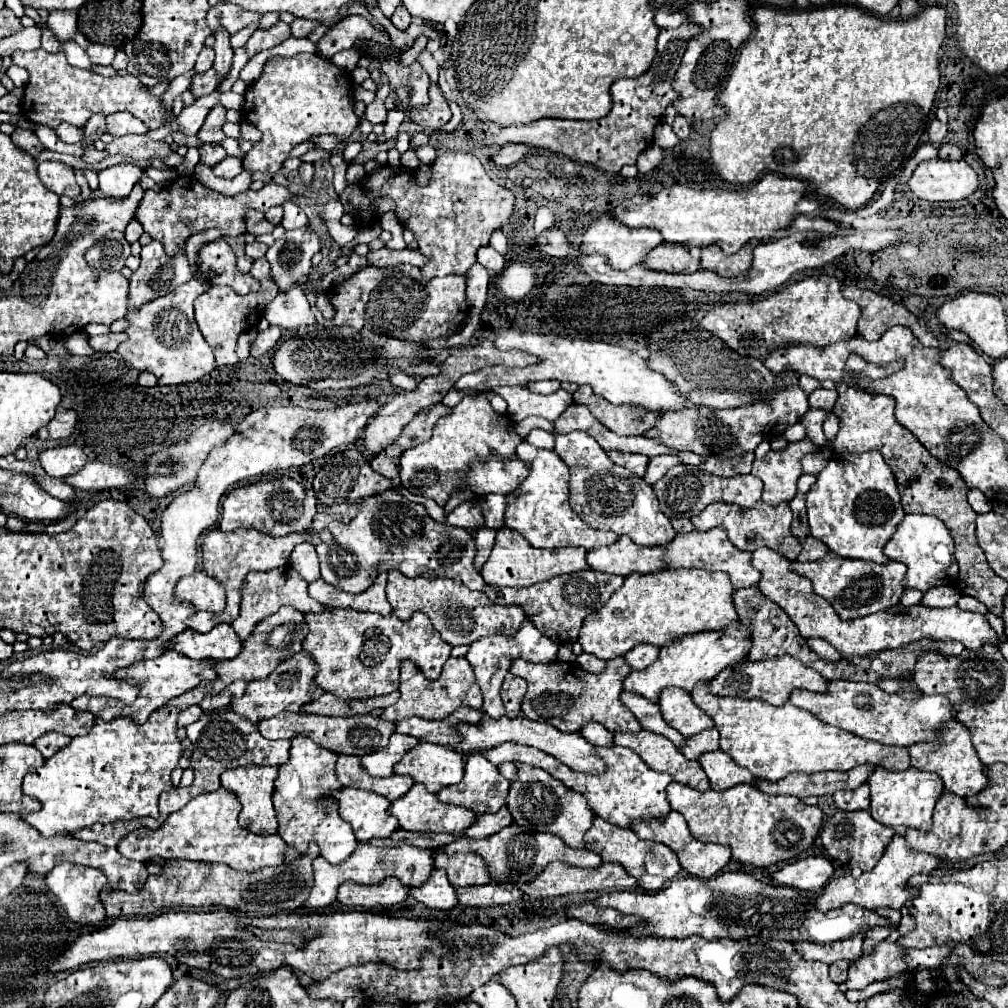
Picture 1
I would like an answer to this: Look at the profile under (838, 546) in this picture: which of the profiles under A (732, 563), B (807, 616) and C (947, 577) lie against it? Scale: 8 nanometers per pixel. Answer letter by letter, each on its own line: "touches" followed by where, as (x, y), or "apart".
A: apart
B: apart
C: touches (890, 538)

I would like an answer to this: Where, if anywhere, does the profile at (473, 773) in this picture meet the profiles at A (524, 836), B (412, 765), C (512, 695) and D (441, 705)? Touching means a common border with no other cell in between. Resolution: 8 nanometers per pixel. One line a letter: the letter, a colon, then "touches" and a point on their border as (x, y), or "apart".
A: apart
B: touches (458, 782)
C: apart
D: apart

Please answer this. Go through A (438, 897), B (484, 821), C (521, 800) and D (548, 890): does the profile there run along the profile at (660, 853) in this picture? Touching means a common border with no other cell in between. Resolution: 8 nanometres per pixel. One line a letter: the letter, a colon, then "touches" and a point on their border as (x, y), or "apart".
A: apart
B: apart
C: touches (587, 830)
D: touches (624, 869)

